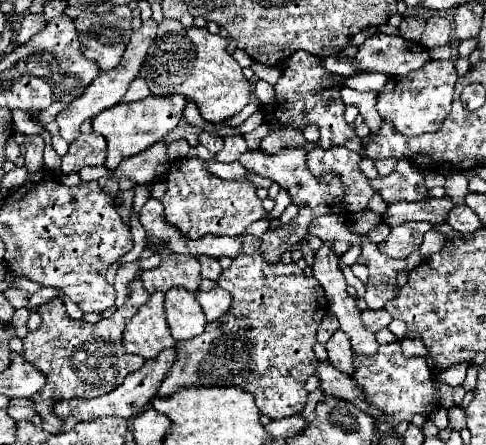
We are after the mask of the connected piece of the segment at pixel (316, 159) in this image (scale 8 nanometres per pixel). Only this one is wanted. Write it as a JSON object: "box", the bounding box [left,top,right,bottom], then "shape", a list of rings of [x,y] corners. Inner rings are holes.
{"box":[307,146,373,214],"shape":[[[315,146],[307,154],[307,166],[315,176],[321,176],[323,172],[339,174],[341,182],[345,184],[343,206],[351,214],[359,214],[361,210],[365,210],[369,198],[373,196],[373,188],[369,186],[367,176],[359,170],[361,158],[361,154],[351,152],[343,146],[335,146],[329,150]]]}

